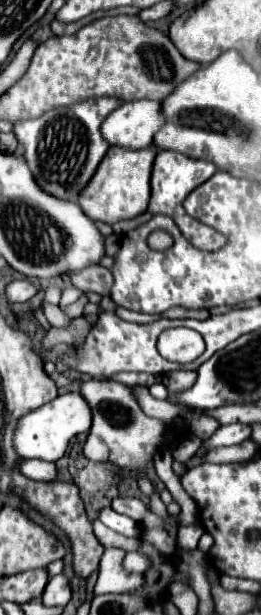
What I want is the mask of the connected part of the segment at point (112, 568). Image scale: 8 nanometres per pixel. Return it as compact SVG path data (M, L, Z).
M118 548L104 550L104 556L98 568L100 572L98 582L94 586L94 596L106 594L106 592L128 592L130 588L142 582L140 574L126 574L122 570L122 558L124 558L124 552Z

